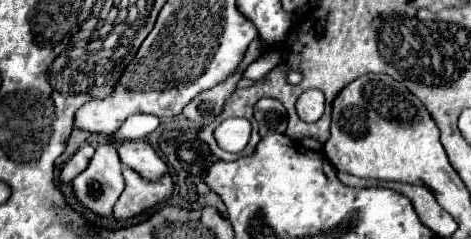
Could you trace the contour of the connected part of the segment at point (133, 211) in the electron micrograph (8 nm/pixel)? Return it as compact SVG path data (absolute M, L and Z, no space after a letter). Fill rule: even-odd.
M128 166L122 168L122 174L126 180L126 188L114 206L114 214L138 216L140 212L168 200L174 192L170 176L162 178L162 182L142 182L142 178L138 178L138 174L134 174L134 170L130 170Z

